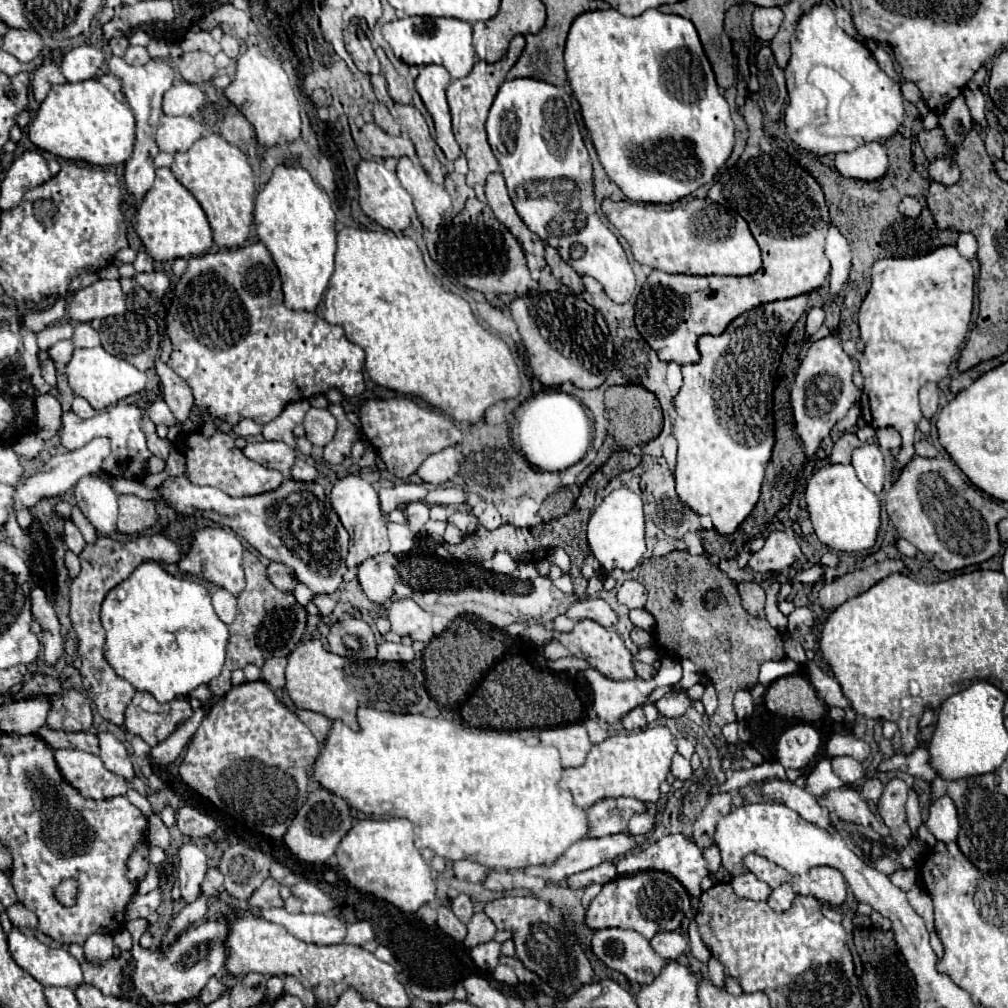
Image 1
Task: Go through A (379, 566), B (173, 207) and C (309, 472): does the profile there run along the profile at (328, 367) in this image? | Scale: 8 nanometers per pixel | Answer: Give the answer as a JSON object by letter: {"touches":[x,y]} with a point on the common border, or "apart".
{"A":"apart","B":{"touches":[200,255]},"C":"apart"}

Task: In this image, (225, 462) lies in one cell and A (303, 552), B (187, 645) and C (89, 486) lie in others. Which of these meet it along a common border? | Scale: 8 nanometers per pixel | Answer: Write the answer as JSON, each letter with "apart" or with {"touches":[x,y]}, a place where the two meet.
{"A":{"touches":[228,493]},"B":"apart","C":"apart"}

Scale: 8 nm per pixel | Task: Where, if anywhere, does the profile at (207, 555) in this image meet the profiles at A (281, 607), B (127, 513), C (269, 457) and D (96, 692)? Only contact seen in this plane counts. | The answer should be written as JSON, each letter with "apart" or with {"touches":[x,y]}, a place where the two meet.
{"A":{"touches":[243,573]},"B":"apart","C":"apart","D":{"touches":[180,556]}}

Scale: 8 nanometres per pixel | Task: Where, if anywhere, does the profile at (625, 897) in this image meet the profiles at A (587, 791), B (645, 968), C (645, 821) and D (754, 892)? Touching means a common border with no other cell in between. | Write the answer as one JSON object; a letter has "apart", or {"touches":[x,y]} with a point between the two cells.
{"A":"apart","B":{"touches":[624,928]},"C":"apart","D":"apart"}

